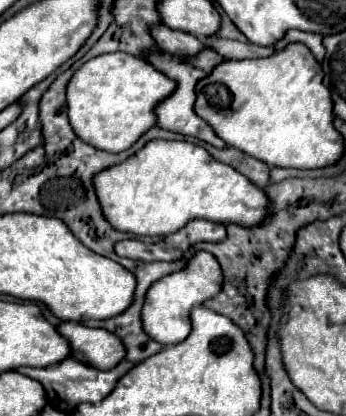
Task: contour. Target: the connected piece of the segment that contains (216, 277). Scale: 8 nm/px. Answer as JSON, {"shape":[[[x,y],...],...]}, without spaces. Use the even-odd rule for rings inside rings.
{"shape":[[[196,251],[196,255],[186,263],[184,269],[164,275],[146,293],[144,307],[142,307],[142,327],[148,337],[156,339],[160,345],[176,345],[184,341],[190,333],[190,309],[202,305],[206,299],[216,295],[222,287],[222,271],[216,259],[206,251]]]}

